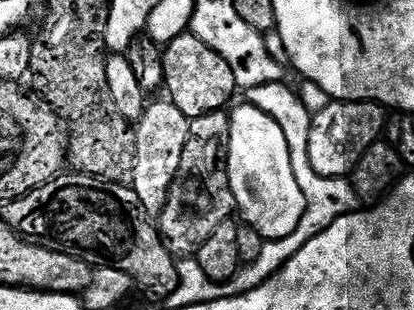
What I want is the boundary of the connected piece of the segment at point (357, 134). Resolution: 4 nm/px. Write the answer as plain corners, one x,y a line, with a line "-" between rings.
334,100
331,101
328,108
324,108
324,112
313,115
310,120
310,131
308,132
308,160
312,164
312,168
316,172
320,172
320,176
324,176
325,178
346,178
353,171
355,164
360,160
360,156
364,156
364,152
368,152
368,148
372,148
372,144
383,137
388,121
388,114
387,111
382,111
382,108
377,102
343,102
341,100

